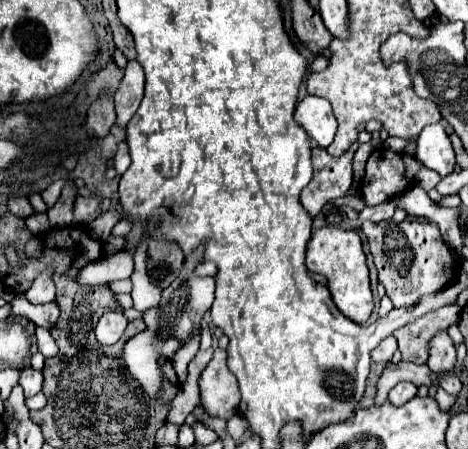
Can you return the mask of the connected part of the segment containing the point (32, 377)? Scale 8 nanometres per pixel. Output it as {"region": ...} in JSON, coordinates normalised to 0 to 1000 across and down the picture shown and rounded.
{"region":[[[49,820],[49,824],[45,824],[41,855],[45,855],[49,869],[53,869],[53,886],[66,886],[66,882],[75,882],[79,873],[88,873],[92,833],[88,833],[83,824],[71,824],[71,820]]]}

